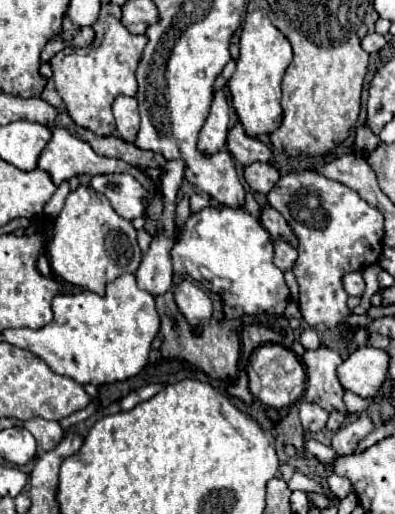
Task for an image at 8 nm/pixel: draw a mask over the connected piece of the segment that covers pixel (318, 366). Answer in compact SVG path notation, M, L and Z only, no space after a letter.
M322 345L316 351L306 351L302 361L306 365L308 377L304 391L306 401L320 405L328 413L340 411L342 415L348 417L350 411L342 401L344 389L336 377L336 367L342 363L342 357L336 351Z

